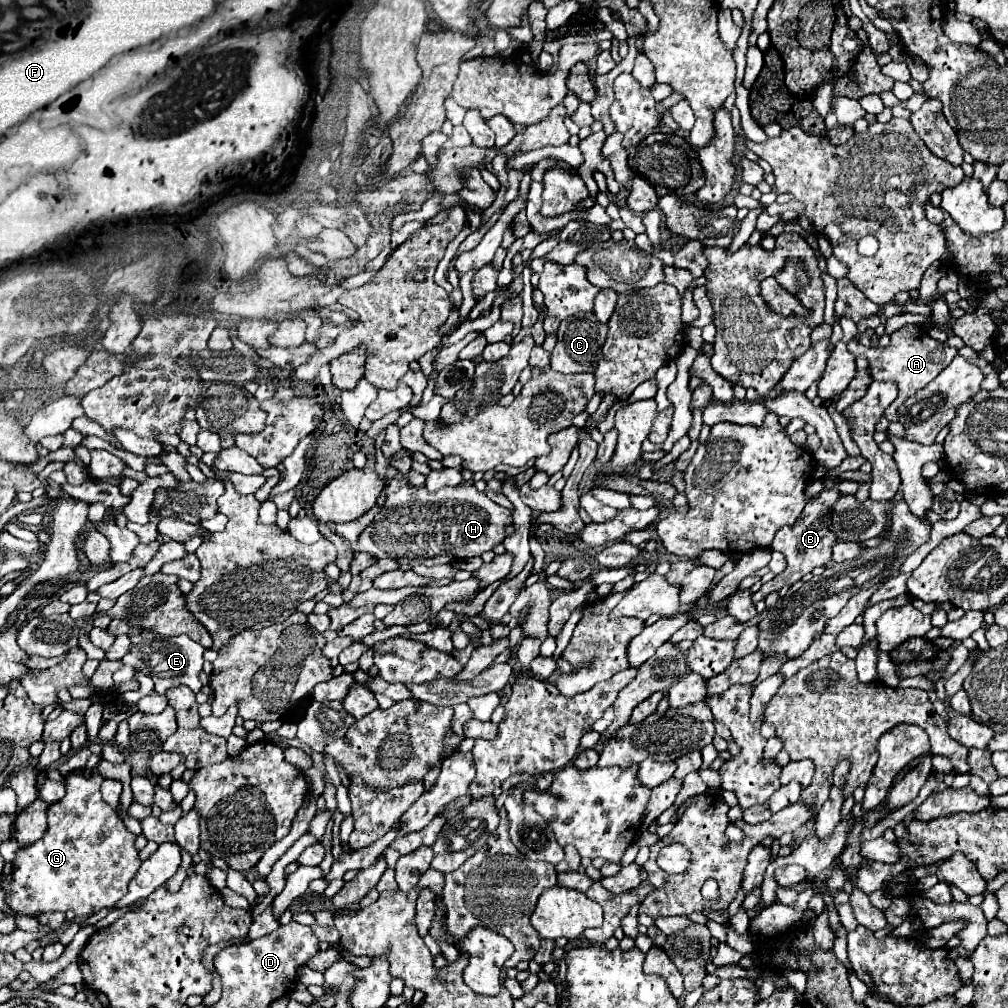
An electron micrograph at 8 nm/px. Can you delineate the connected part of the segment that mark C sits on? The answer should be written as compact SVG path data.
M594 313L566 317L566 321L562 321L560 329L558 329L558 343L552 351L550 367L564 375L594 373L594 365L602 359L602 345L606 341L606 331L608 331L608 327L600 325Z

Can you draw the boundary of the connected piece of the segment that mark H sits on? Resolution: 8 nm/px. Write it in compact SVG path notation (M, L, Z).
M410 459L398 461L394 467L400 469L402 477L390 481L386 503L358 539L358 551L366 551L376 559L390 557L398 565L434 567L482 555L502 543L504 528L512 523L512 515L510 510L496 505L486 493L466 485L444 487L438 493L428 493L424 487L412 487L404 477L410 471Z

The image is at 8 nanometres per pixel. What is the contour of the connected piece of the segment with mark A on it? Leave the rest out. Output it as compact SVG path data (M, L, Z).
M906 325L906 327L898 329L898 331L894 331L892 337L890 337L890 345L884 347L884 349L864 347L858 341L850 341L848 343L848 351L854 357L864 355L868 359L868 365L870 365L870 371L872 371L872 379L876 379L876 381L896 381L898 383L900 393L898 393L896 401L884 413L890 421L896 421L898 419L898 407L902 407L904 401L908 397L912 397L916 391L926 387L942 369L946 369L950 365L950 361L958 353L956 349L948 347L946 343L934 341L928 335L928 331L924 327L918 327L918 325Z

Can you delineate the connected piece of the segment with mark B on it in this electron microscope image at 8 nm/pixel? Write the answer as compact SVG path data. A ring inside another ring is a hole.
M836 479L836 483L834 483L834 487L832 489L822 489L820 491L820 495L818 497L812 497L808 503L806 503L806 507L804 507L804 511L802 511L802 515L798 517L798 521L790 527L790 531L786 531L786 535L776 535L774 537L774 541L772 541L772 549L776 549L776 551L782 551L784 553L784 557L786 557L786 561L788 561L788 565L786 565L786 569L780 573L780 575L776 575L772 581L768 581L768 583L764 583L762 587L760 587L760 591L756 591L754 595L752 595L752 601L754 603L758 603L758 601L762 601L768 593L772 593L772 591L780 591L784 585L794 585L796 581L800 581L806 573L810 573L814 567L820 567L820 565L826 565L830 559L832 559L832 545L838 541L836 537L834 537L834 531L830 529L830 507L834 505L834 501L838 501L838 497L842 495L840 493L840 483L842 483L844 479Z

